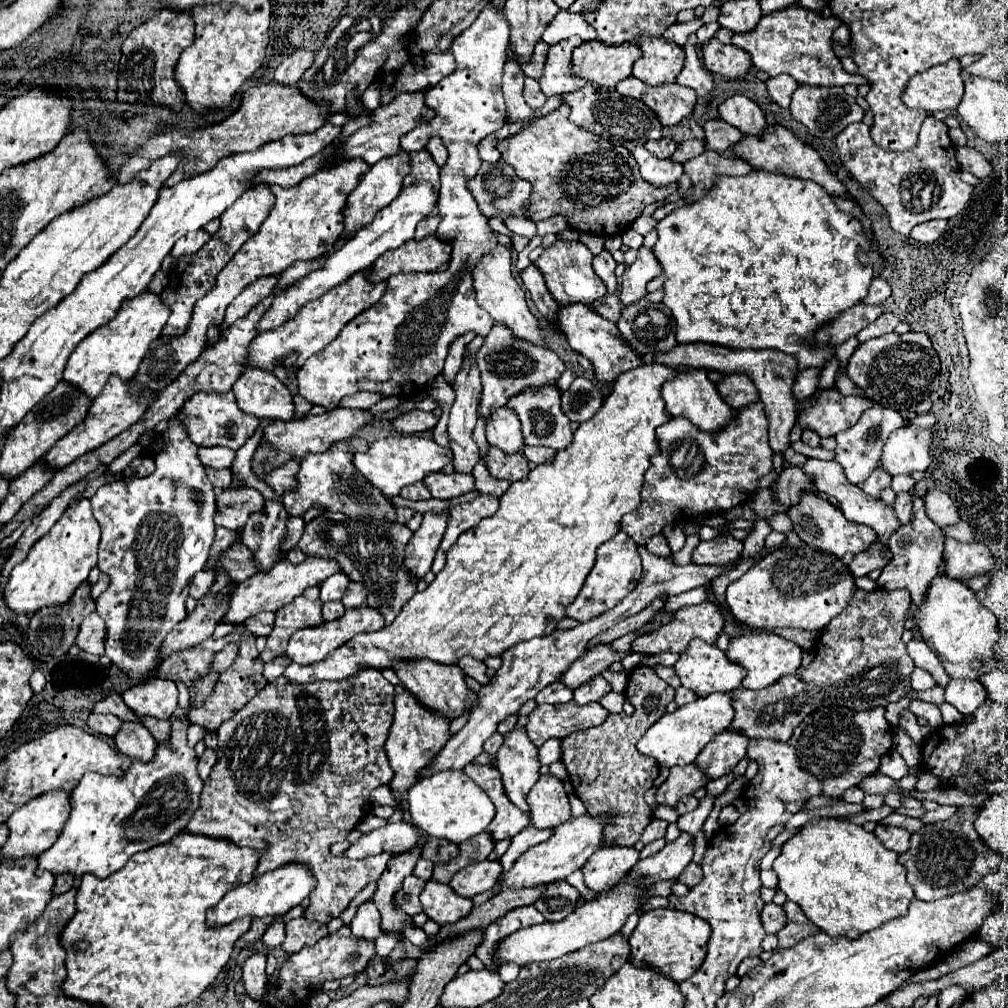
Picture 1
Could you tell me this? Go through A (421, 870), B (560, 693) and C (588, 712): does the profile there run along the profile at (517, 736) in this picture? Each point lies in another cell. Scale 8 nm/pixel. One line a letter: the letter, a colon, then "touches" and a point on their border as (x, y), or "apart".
A: apart
B: apart
C: touches (529, 739)

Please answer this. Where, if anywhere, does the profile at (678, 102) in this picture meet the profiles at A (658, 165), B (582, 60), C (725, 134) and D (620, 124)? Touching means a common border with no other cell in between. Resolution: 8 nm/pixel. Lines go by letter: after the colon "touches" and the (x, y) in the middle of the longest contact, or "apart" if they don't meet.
A: apart
B: touches (621, 80)
C: apart
D: touches (645, 105)

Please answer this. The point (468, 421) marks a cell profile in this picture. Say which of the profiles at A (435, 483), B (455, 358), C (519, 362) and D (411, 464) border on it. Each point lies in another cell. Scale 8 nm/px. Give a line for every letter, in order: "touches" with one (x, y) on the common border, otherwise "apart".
A: touches (462, 472)
B: touches (458, 371)
C: touches (480, 376)
D: touches (452, 453)

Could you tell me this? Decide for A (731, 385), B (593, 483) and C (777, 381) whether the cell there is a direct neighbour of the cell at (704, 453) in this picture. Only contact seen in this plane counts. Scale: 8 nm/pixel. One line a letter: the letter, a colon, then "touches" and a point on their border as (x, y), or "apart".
A: touches (747, 405)
B: touches (646, 471)
C: touches (767, 425)

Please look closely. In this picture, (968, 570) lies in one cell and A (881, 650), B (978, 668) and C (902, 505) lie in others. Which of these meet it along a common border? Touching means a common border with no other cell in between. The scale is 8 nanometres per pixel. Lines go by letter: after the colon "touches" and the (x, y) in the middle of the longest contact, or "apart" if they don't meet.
A: apart
B: touches (952, 577)
C: apart

